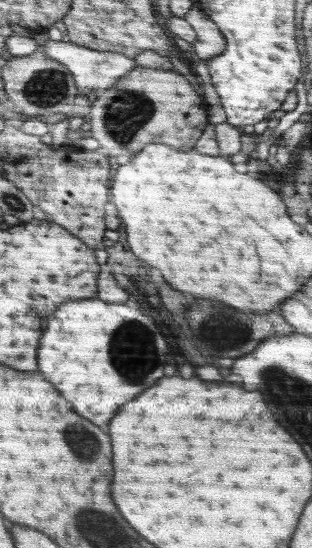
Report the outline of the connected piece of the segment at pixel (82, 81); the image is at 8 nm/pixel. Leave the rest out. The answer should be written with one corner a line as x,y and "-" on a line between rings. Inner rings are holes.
50,39
46,41
45,47
45,51
50,58
56,59
58,62
68,67
70,74
73,75
74,83
78,87
78,91
86,94
86,96
90,91
99,93
112,89
112,86
116,85
118,79
122,78
122,76
126,76
128,72
134,71
136,67
133,59
123,54
100,52
99,50
78,46
72,42
52,41

